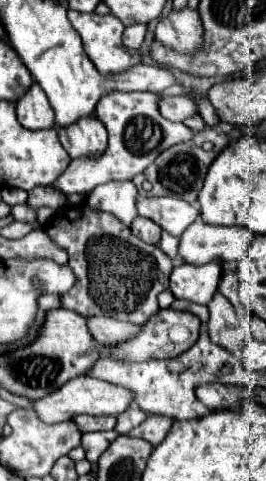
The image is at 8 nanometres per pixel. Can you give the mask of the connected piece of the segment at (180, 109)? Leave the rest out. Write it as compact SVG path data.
M169 96L159 100L159 112L163 112L163 118L171 122L183 122L185 118L197 114L197 106L187 96Z

